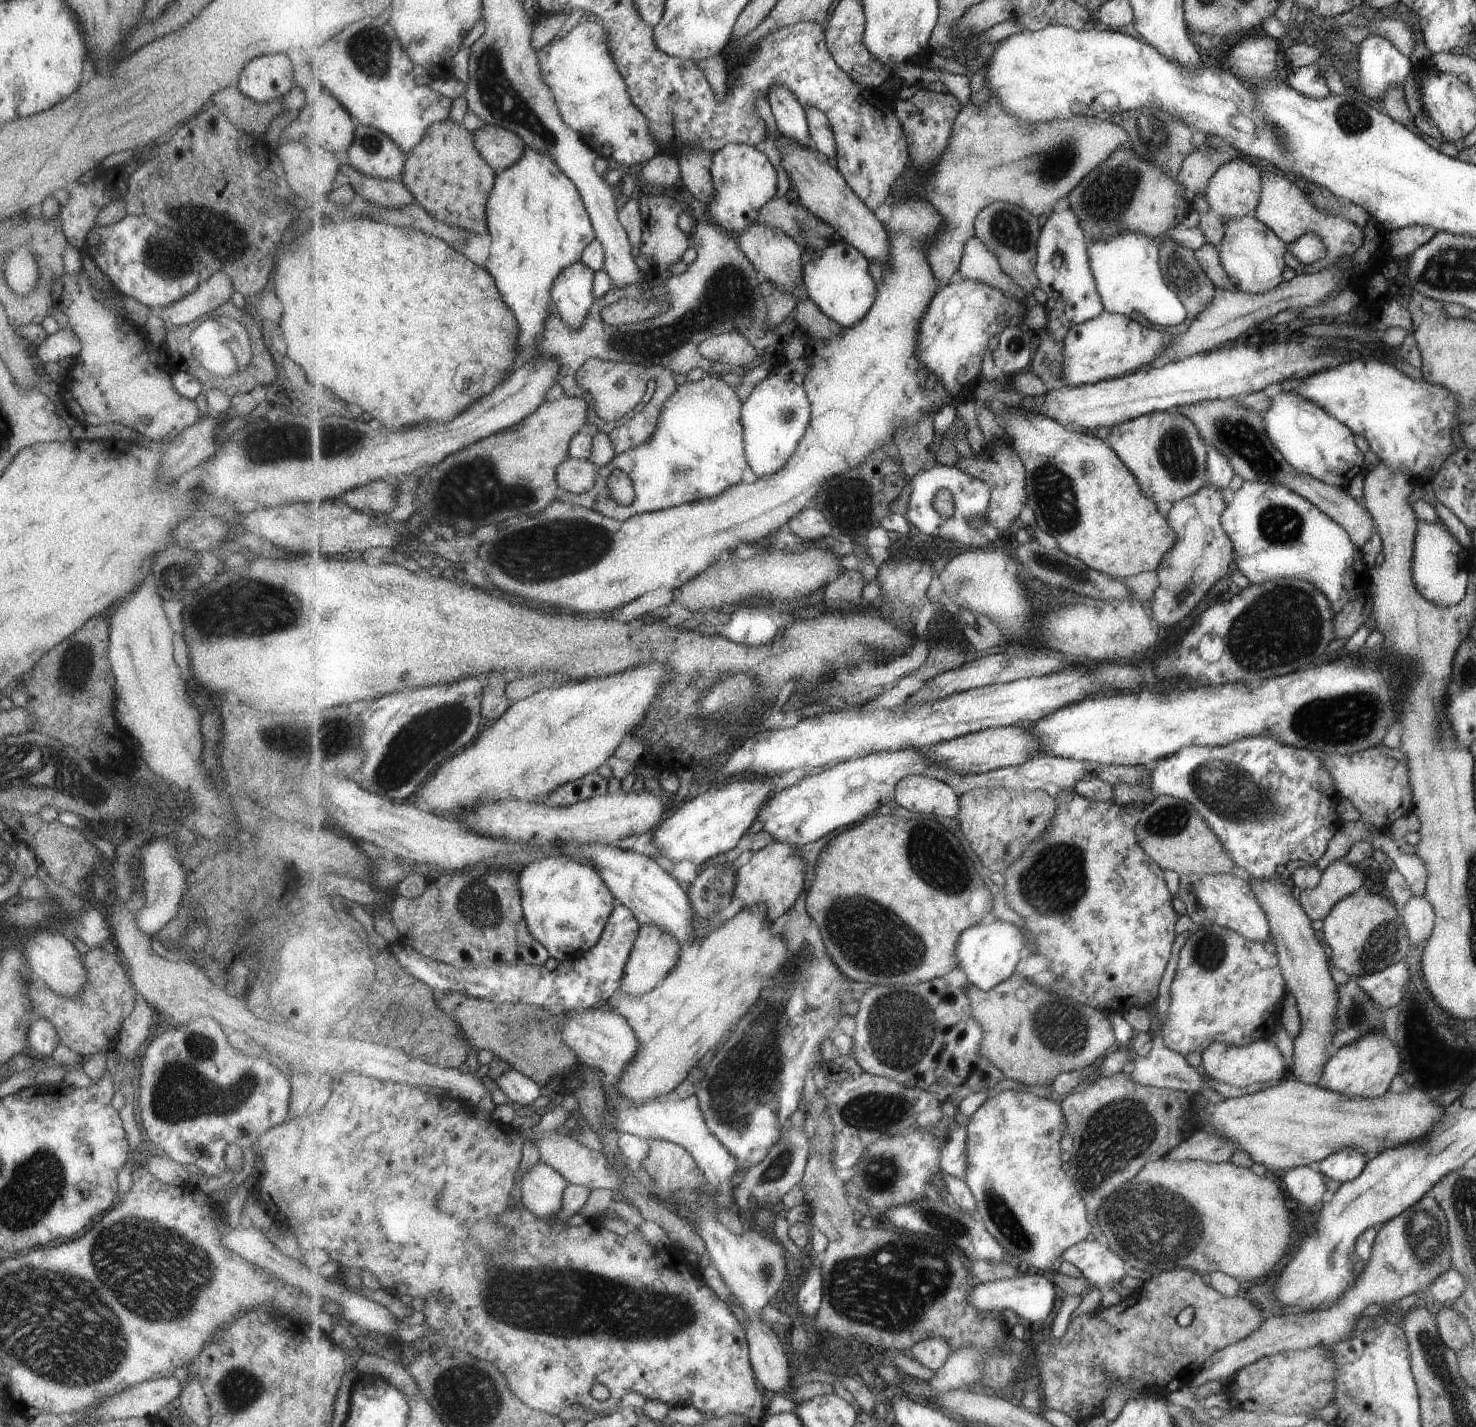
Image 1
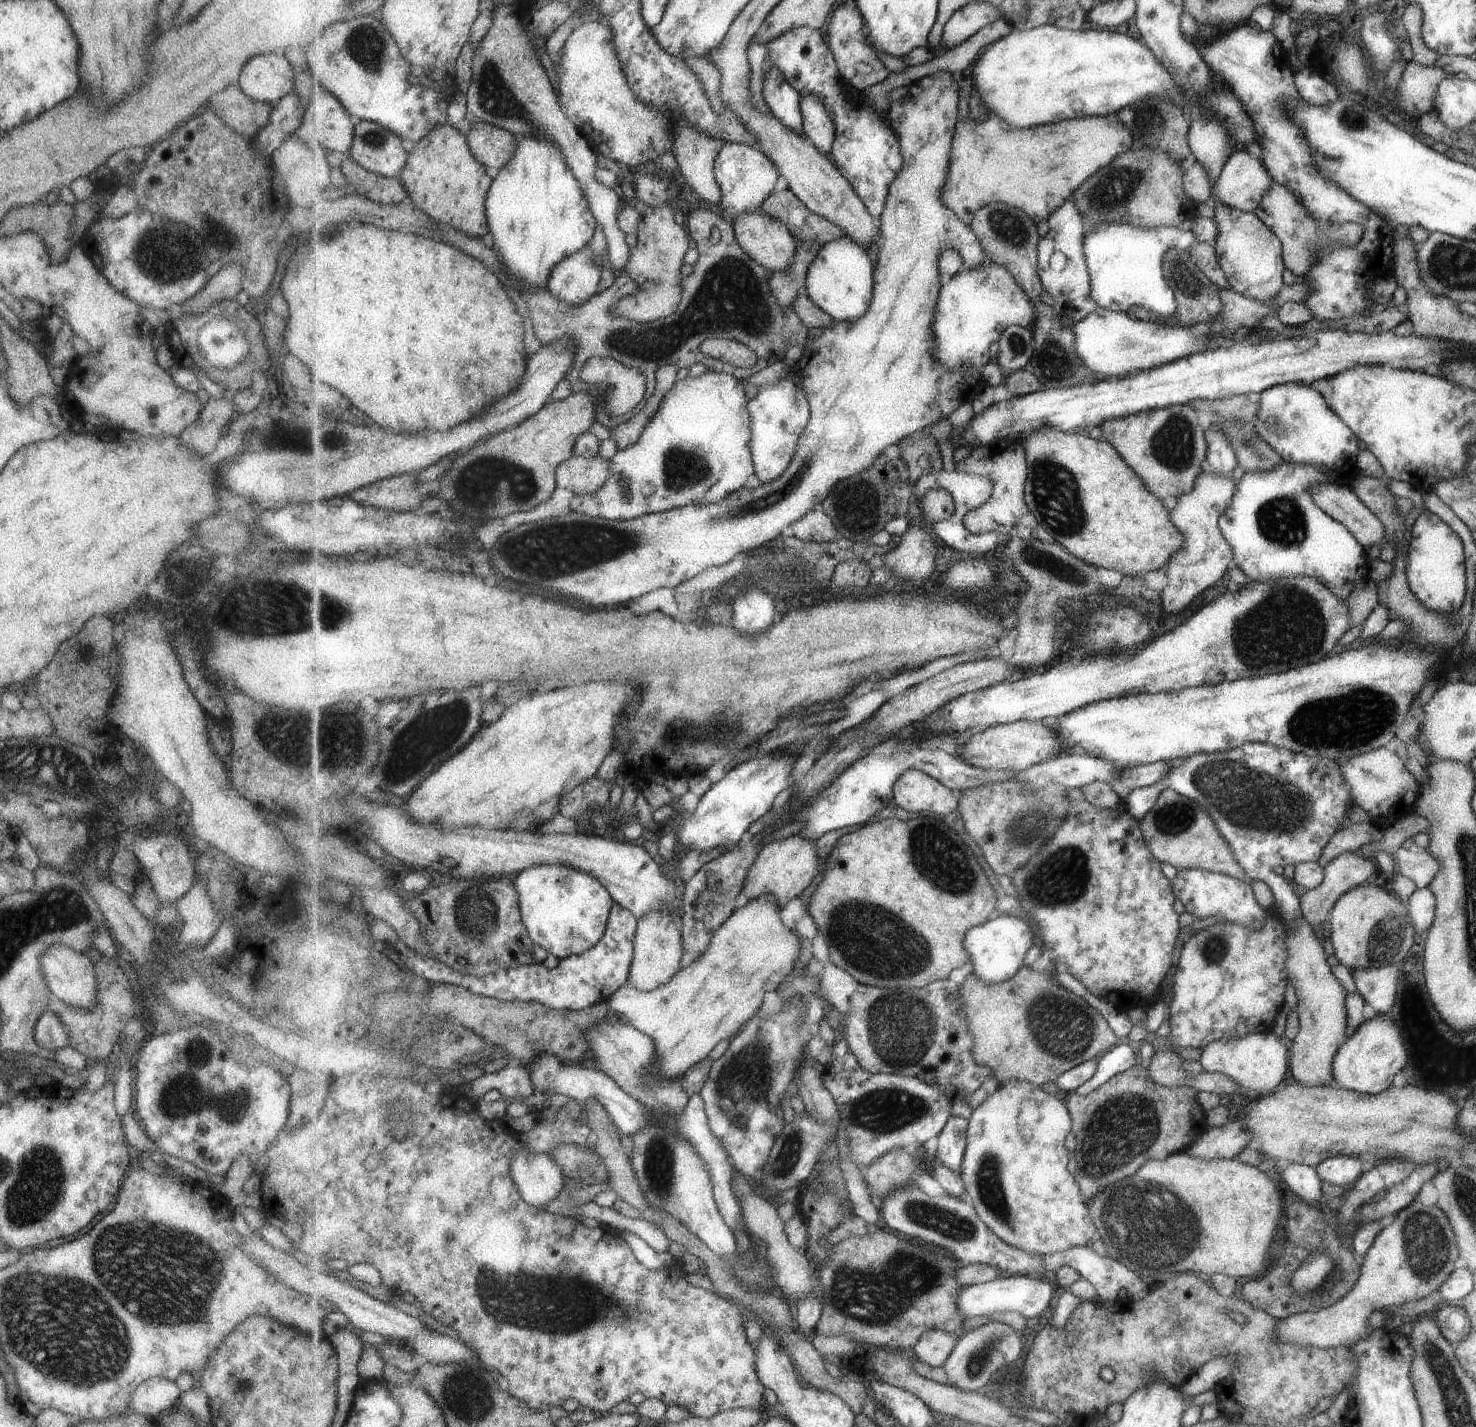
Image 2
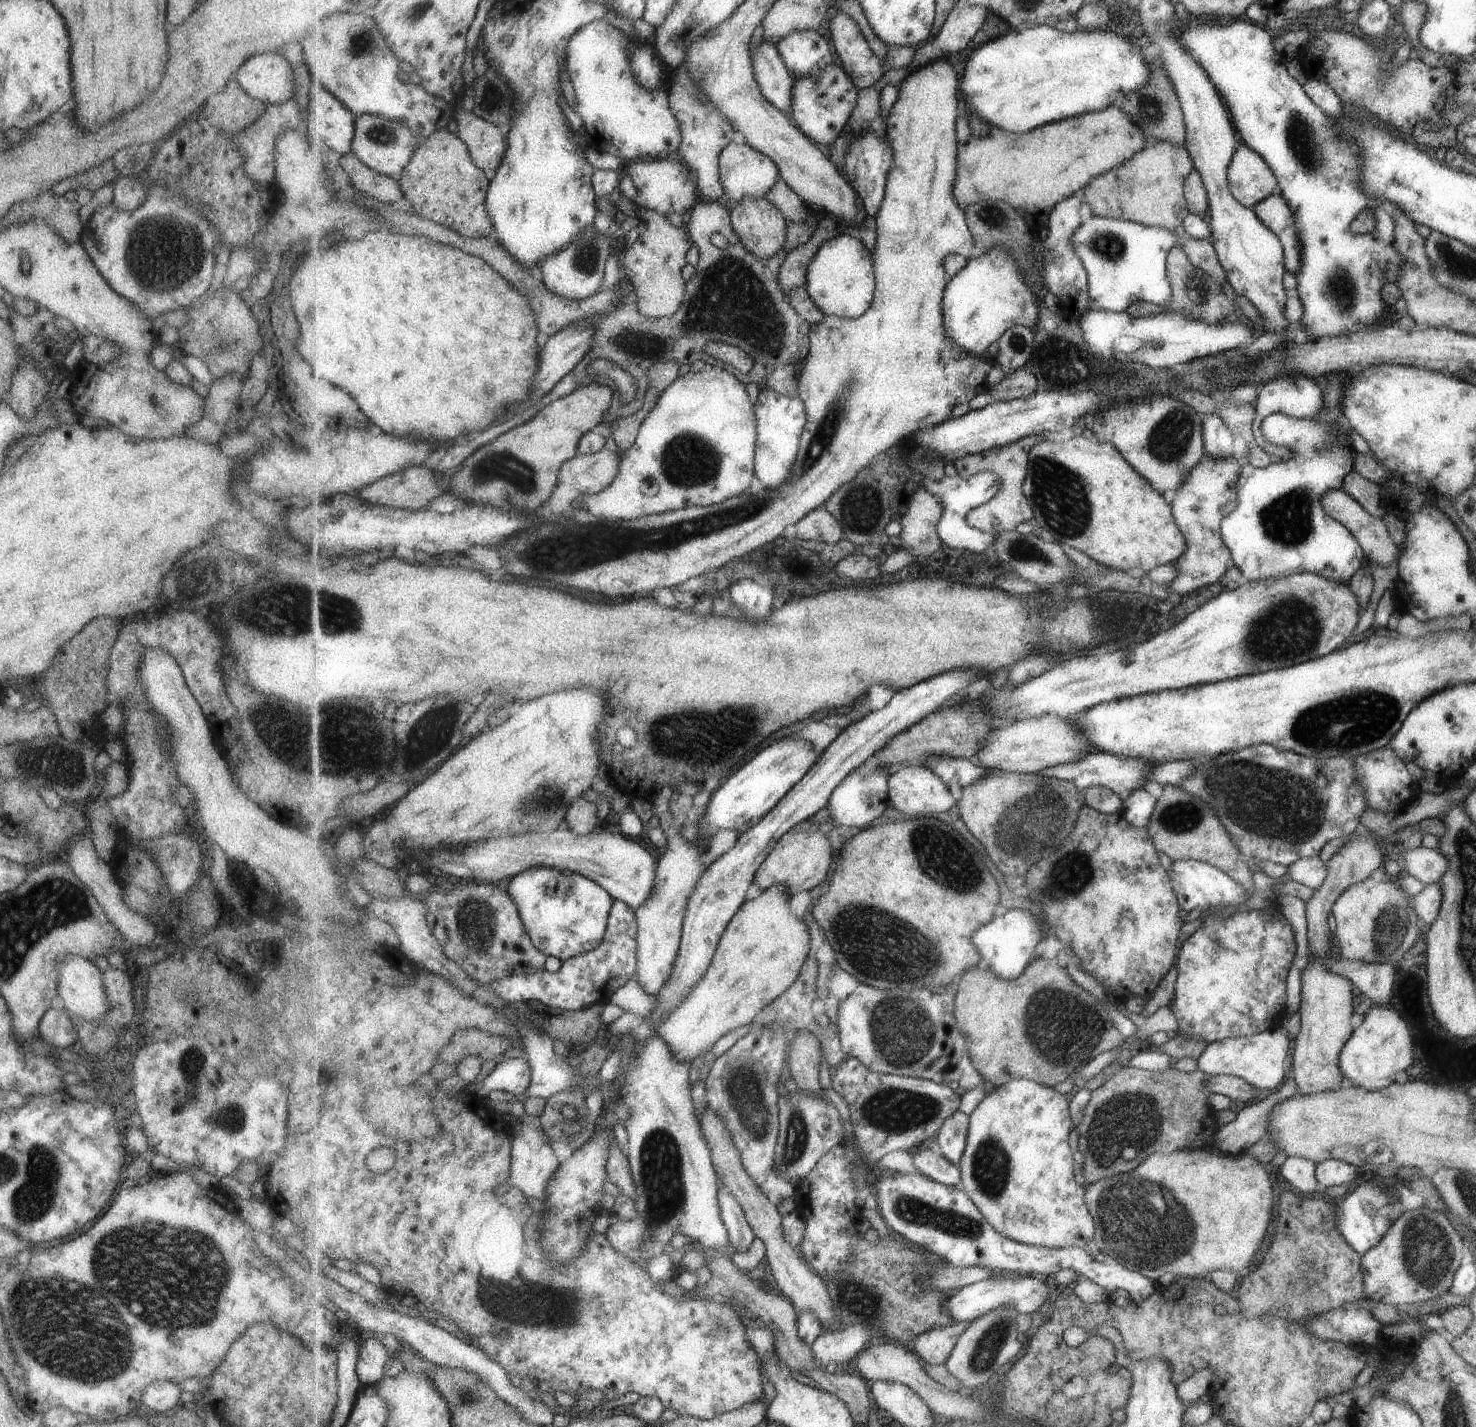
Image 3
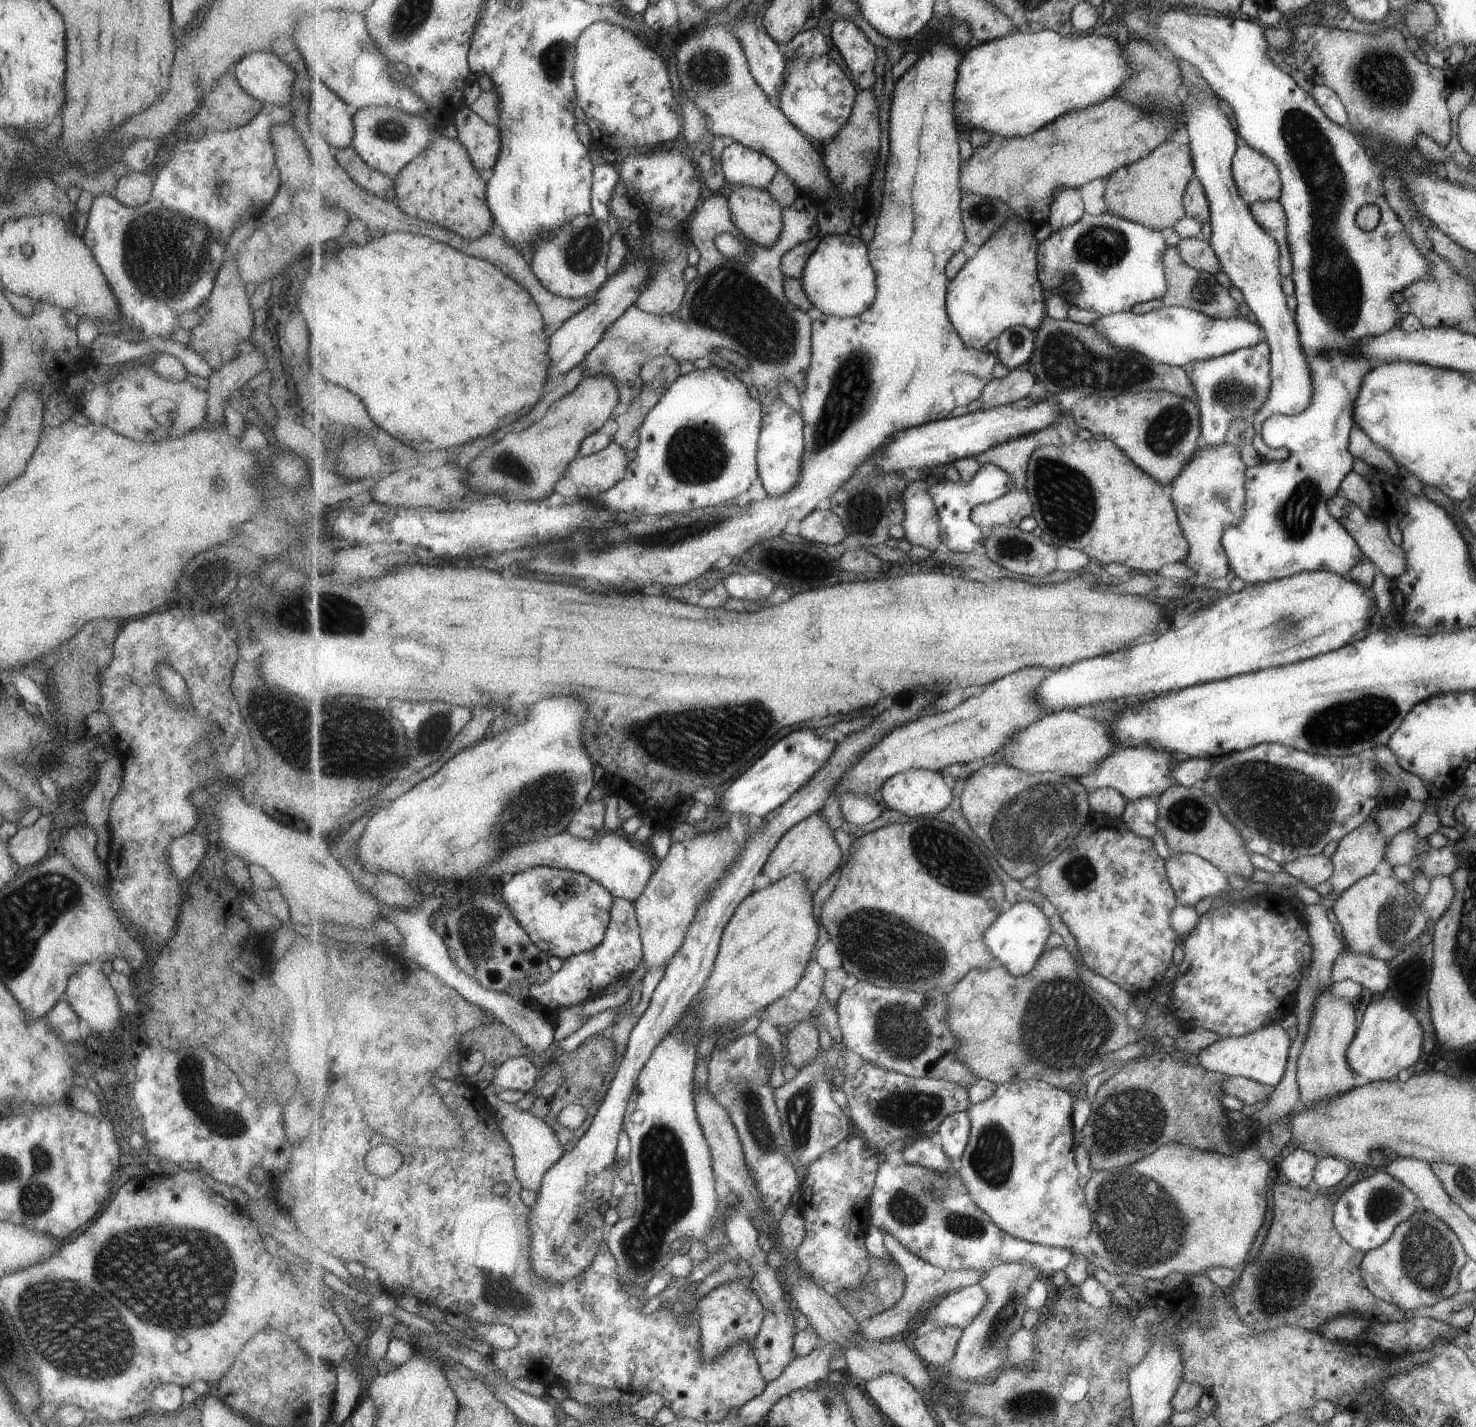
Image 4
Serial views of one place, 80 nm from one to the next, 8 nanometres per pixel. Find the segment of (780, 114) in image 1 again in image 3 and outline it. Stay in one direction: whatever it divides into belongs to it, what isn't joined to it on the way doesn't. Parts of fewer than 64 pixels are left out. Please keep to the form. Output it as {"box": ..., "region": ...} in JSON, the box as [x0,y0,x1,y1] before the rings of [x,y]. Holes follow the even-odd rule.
{"box":[752,38,796,114],"region":[[[764,38],[752,52],[754,73],[762,93],[779,110],[792,114],[792,94],[796,78],[783,60],[776,44]]]}

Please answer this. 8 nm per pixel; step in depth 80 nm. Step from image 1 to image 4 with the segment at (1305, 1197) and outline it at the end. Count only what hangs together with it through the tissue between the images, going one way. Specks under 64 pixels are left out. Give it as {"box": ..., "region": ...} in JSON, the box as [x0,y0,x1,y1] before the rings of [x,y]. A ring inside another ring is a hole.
{"box":[1278,1150,1319,1188],"region":[[[1294,1150],[1281,1160],[1278,1170],[1292,1184],[1296,1184],[1299,1188],[1306,1188],[1313,1178],[1312,1173],[1318,1160],[1319,1158],[1313,1154]]]}

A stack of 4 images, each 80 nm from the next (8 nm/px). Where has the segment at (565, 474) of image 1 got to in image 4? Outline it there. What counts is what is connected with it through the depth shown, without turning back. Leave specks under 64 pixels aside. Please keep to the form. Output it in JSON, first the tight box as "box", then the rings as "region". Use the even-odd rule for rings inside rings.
{"box":[566,441,632,499],"region":[[[614,441],[602,452],[577,458],[571,462],[566,476],[571,476],[575,480],[575,484],[579,486],[581,498],[593,499],[611,490],[625,478],[632,454],[619,442]]]}

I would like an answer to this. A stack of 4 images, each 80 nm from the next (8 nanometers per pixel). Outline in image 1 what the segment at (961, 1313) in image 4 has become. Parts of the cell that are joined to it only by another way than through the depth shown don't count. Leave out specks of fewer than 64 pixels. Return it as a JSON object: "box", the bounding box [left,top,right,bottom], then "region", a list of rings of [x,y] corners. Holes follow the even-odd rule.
{"box":[970,1270,1057,1324],"region":[[[1027,1270],[1017,1278],[981,1283],[970,1294],[971,1304],[975,1304],[979,1310],[985,1310],[985,1312],[987,1310],[1011,1310],[1033,1324],[1045,1321],[1050,1309],[1055,1306],[1055,1298],[1057,1298],[1057,1288],[1050,1276]]]}

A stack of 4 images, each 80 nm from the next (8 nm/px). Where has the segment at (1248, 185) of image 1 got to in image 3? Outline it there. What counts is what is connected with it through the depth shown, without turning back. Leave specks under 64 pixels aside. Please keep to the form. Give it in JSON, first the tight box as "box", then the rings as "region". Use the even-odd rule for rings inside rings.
{"box":[1226,145,1278,207],"region":[[[1239,145],[1226,170],[1231,194],[1243,206],[1252,207],[1278,192],[1278,181],[1270,165],[1250,147]]]}

